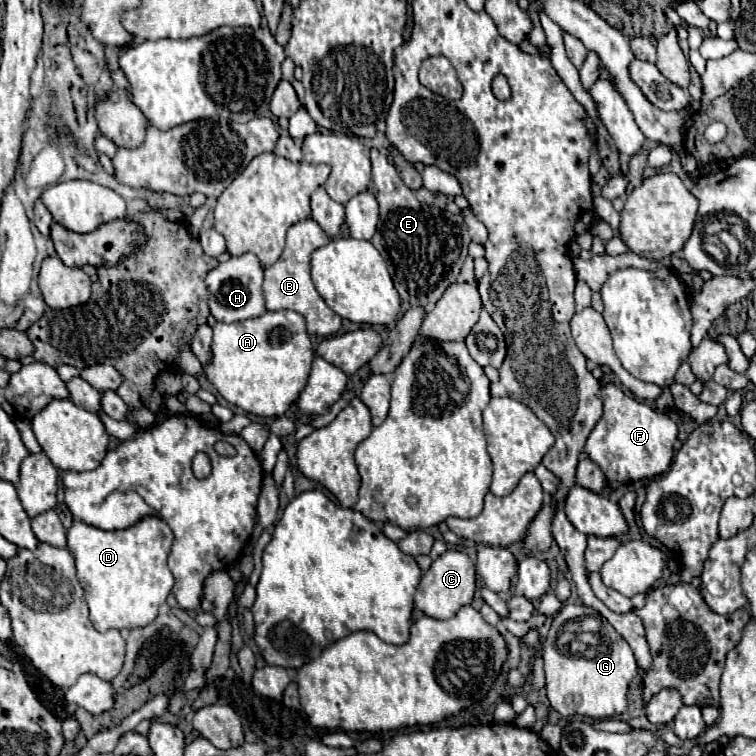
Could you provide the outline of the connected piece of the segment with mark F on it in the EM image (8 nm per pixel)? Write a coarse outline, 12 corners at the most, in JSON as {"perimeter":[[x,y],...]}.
{"perimeter":[[603,385],[585,453],[609,481],[655,479],[677,423]]}

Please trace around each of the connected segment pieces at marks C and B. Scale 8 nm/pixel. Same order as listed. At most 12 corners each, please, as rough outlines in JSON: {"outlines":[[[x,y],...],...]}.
{"outlines":[[[445,551],[421,577],[415,607],[451,619],[475,595],[475,567]],[[313,219],[287,231],[265,269],[267,311],[297,311],[307,333],[341,329],[309,273],[311,253],[329,237]]]}

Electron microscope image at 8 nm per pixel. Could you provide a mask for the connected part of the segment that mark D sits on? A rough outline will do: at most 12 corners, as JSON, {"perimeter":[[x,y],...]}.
{"perimeter":[[159,517],[75,519],[67,547],[97,631],[149,625],[175,585]]}

